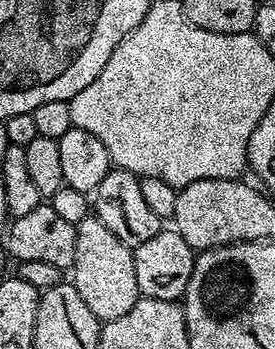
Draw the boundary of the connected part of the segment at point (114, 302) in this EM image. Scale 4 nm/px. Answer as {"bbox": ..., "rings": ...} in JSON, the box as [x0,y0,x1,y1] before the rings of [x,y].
{"bbox":[72,216,140,323],"rings":[[[96,216],[85,217],[76,226],[76,259],[72,270],[72,284],[80,291],[80,299],[84,299],[88,311],[105,323],[112,319],[120,319],[127,311],[136,307],[140,296],[136,287],[136,263],[134,250],[126,245]]]}

